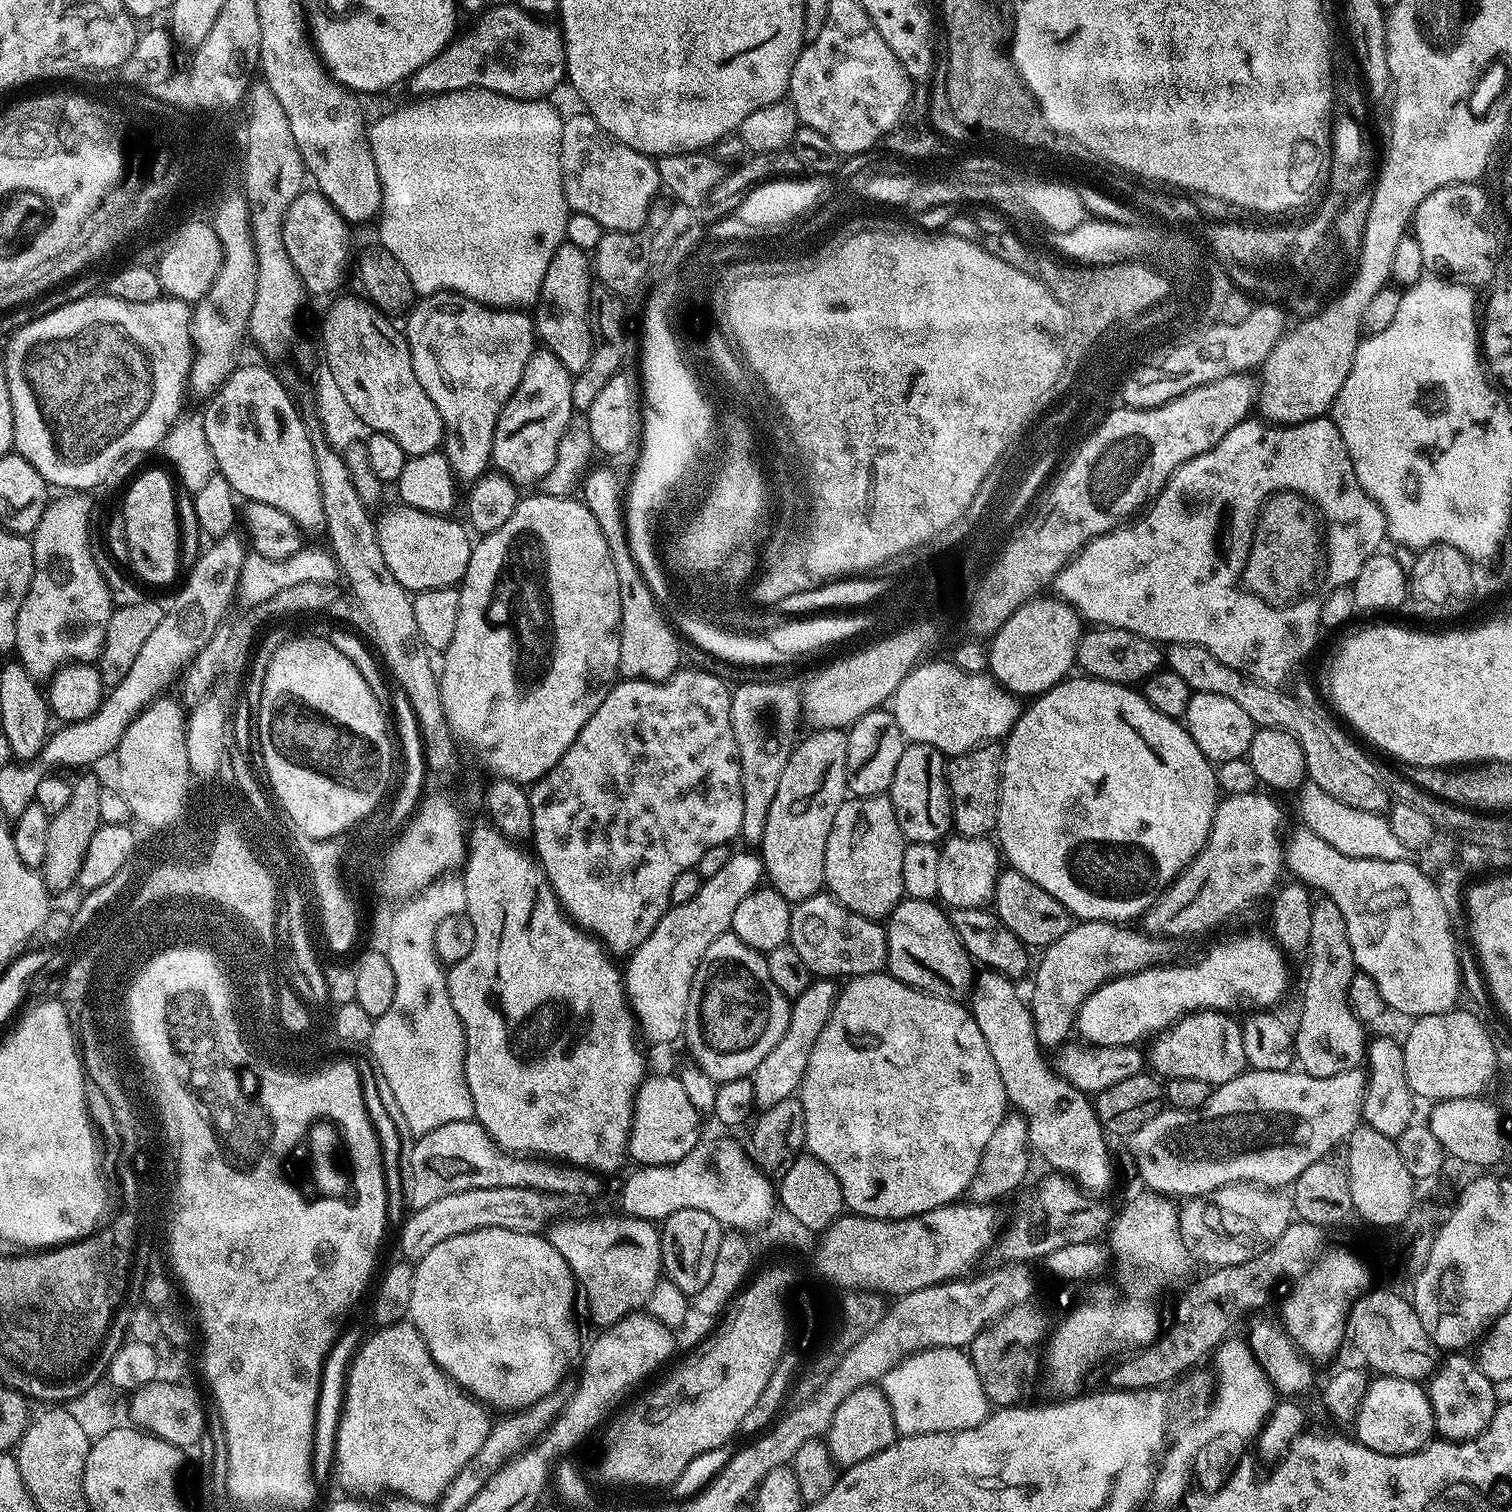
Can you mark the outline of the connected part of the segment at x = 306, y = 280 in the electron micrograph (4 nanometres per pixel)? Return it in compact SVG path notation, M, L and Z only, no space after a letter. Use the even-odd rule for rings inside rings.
M318 190L300 192L298 198L290 202L290 210L286 210L286 218L282 222L282 242L286 244L286 254L290 256L294 270L300 275L299 283L305 293L324 296L339 286L344 267L348 264L348 231L348 221L341 218L338 210L334 210L332 203Z

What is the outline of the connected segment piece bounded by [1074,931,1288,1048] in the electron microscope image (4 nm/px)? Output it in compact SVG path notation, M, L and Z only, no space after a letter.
M1267 931L1240 932L1237 936L1228 936L1217 944L1212 944L1197 960L1189 964L1163 964L1157 962L1151 968L1143 968L1120 976L1117 980L1108 980L1101 988L1094 990L1090 998L1080 1007L1074 1025L1075 1031L1085 1040L1085 1045L1097 1048L1113 1048L1130 1044L1139 1045L1139 1040L1147 1041L1157 1034L1168 1031L1173 1025L1196 1012L1235 1013L1235 1008L1244 1008L1248 1000L1253 1009L1268 1010L1288 992L1288 960L1285 949Z

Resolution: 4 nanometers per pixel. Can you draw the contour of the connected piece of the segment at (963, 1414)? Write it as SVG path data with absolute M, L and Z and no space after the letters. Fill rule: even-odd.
M925 1348L923 1352L913 1352L884 1375L882 1387L900 1436L976 1428L990 1415L988 1396L971 1355L958 1348Z

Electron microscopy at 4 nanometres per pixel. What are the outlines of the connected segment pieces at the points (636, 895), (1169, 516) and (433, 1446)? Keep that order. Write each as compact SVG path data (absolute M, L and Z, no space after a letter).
M684 668L667 676L664 680L621 679L606 694L602 706L590 714L590 722L582 726L578 738L562 754L559 762L542 777L535 781L528 792L530 814L532 815L531 843L536 843L534 855L540 862L552 889L560 899L561 907L585 931L591 932L613 953L635 952L658 926L658 922L670 907L670 886L674 878L688 868L695 868L706 850L723 844L731 845L732 839L740 836L742 826L742 778L740 777L740 755L732 729L732 692L712 672L700 668Z
M1249 418L1234 426L1234 430L1230 430L1230 434L1226 434L1226 438L1222 438L1210 450L1198 454L1193 460L1187 460L1147 505L1143 515L1094 538L1080 549L1057 574L1054 589L1060 600L1087 623L1089 620L1089 625L1130 630L1164 646L1182 643L1204 647L1218 662L1240 672L1244 677L1262 684L1280 686L1315 650L1316 639L1322 635L1320 615L1326 598L1330 598L1334 590L1355 584L1366 562L1381 551L1380 543L1383 540L1386 540L1384 511L1378 507L1373 496L1362 490L1358 474L1354 474L1346 442L1342 442L1342 434L1338 434L1338 426L1334 426L1330 418L1307 420L1301 424L1274 424L1260 418Z
M401 1322L399 1324L386 1324L375 1329L377 1332L370 1335L360 1344L358 1351L351 1359L351 1365L347 1371L347 1385L344 1389L343 1412L340 1415L340 1425L337 1430L335 1471L340 1471L340 1480L348 1488L357 1488L360 1492L376 1492L379 1488L386 1489L392 1494L403 1494L411 1499L416 1499L420 1503L429 1506L435 1505L440 1499L440 1495L450 1486L450 1482L478 1454L482 1442L486 1442L486 1436L490 1434L494 1423L493 1417L488 1417L489 1409L485 1407L475 1396L464 1391L448 1373L443 1372L434 1362L422 1334L411 1322Z

